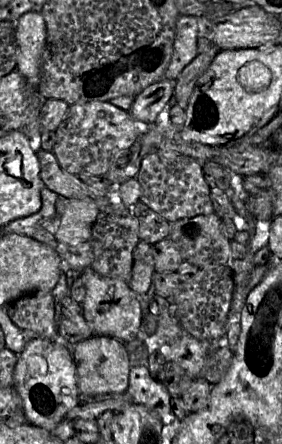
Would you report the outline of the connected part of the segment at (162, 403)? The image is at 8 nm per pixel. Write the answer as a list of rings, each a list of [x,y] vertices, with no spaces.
[[[146,366],[131,367],[126,392],[131,395],[134,403],[154,411],[163,425],[170,425],[177,420],[172,411],[170,393],[164,385],[151,377]]]

